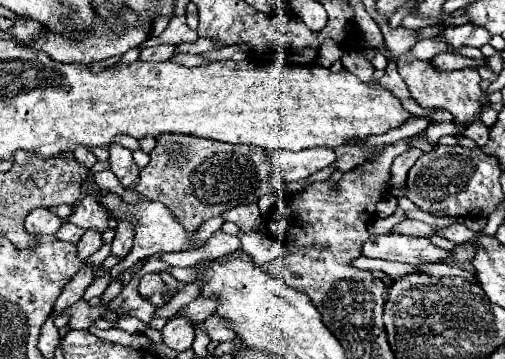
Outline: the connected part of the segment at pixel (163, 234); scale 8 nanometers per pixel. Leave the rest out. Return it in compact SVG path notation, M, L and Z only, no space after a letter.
M100 192L100 204L108 210L108 216L112 216L116 222L128 220L134 226L134 244L132 244L132 250L128 252L128 256L118 266L110 268L112 276L122 274L124 270L132 268L136 262L146 260L146 258L150 258L150 256L154 256L158 252L176 252L176 250L188 250L188 248L192 248L190 238L194 234L192 232L184 232L184 228L180 228L180 222L174 220L172 212L168 212L168 208L164 208L164 204L160 204L160 202L142 200L138 204L128 204L128 202L124 202L114 192Z

